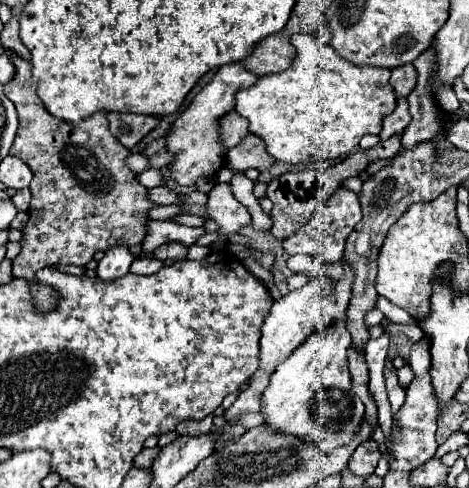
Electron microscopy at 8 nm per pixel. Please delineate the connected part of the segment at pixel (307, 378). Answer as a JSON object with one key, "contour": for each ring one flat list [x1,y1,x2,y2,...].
{"contour":[[341,321,327,331,311,335,287,357,287,361,279,363,271,375,269,387,263,391,263,425,273,433,309,441,323,451,333,451,357,441,365,419,365,405,351,389,351,375,347,367,349,347,351,335,345,329,345,321]]}

